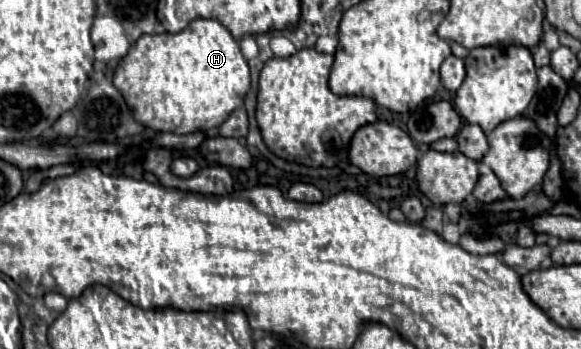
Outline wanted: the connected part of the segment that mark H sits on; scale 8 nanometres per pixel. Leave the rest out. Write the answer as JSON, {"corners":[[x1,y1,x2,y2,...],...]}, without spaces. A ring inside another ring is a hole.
{"corners":[[198,18,178,34,140,36,120,60,114,86,126,98,134,118,156,132,210,132,242,104,250,90,250,68,238,42,218,20]]}

